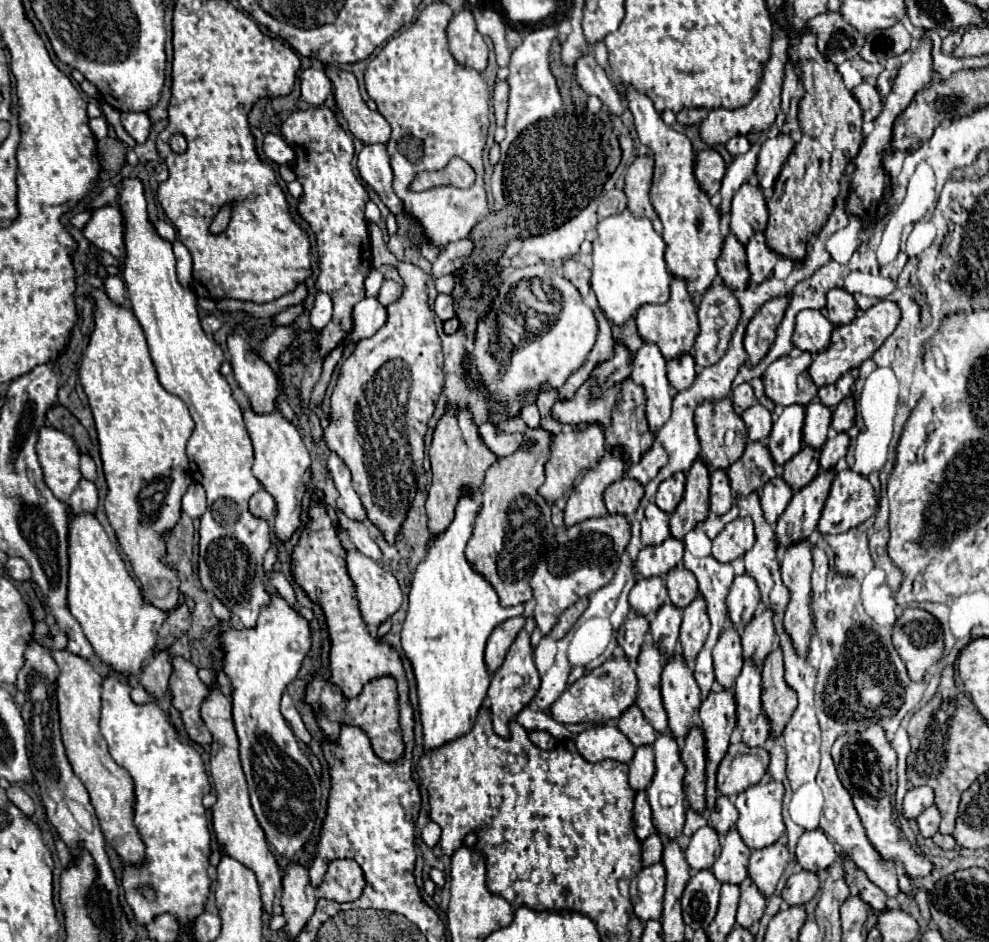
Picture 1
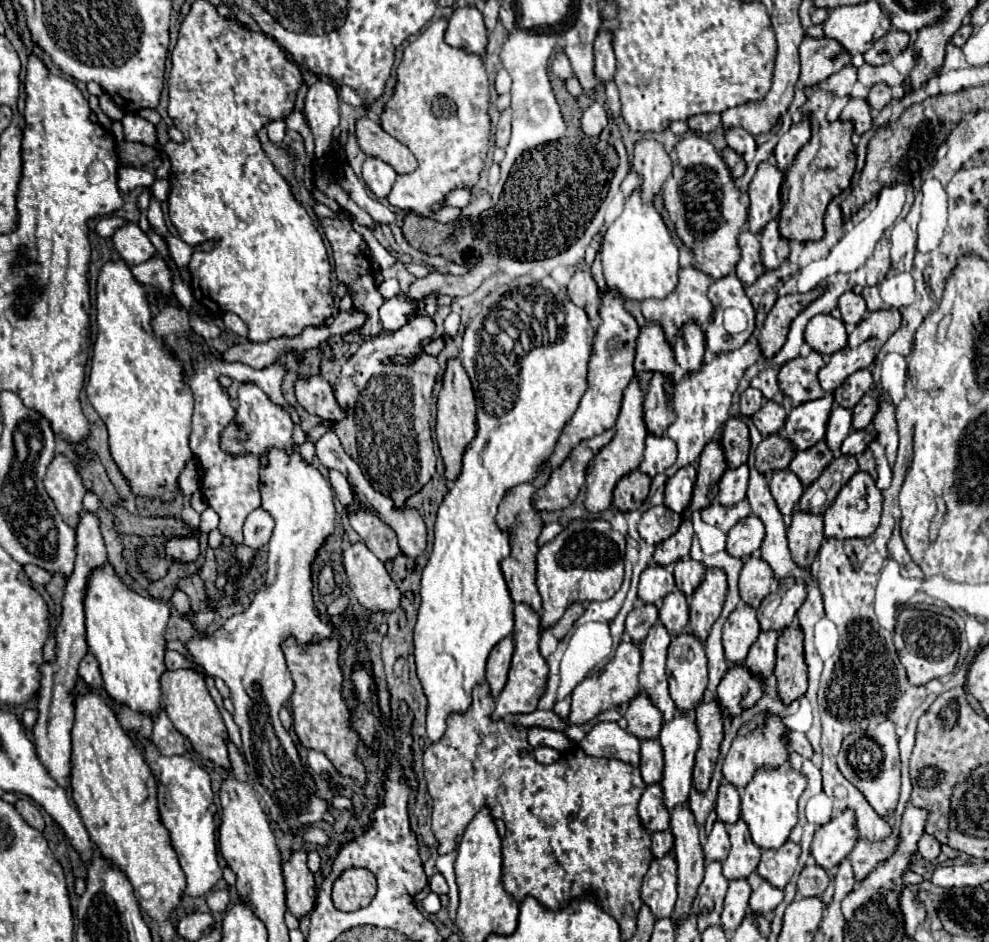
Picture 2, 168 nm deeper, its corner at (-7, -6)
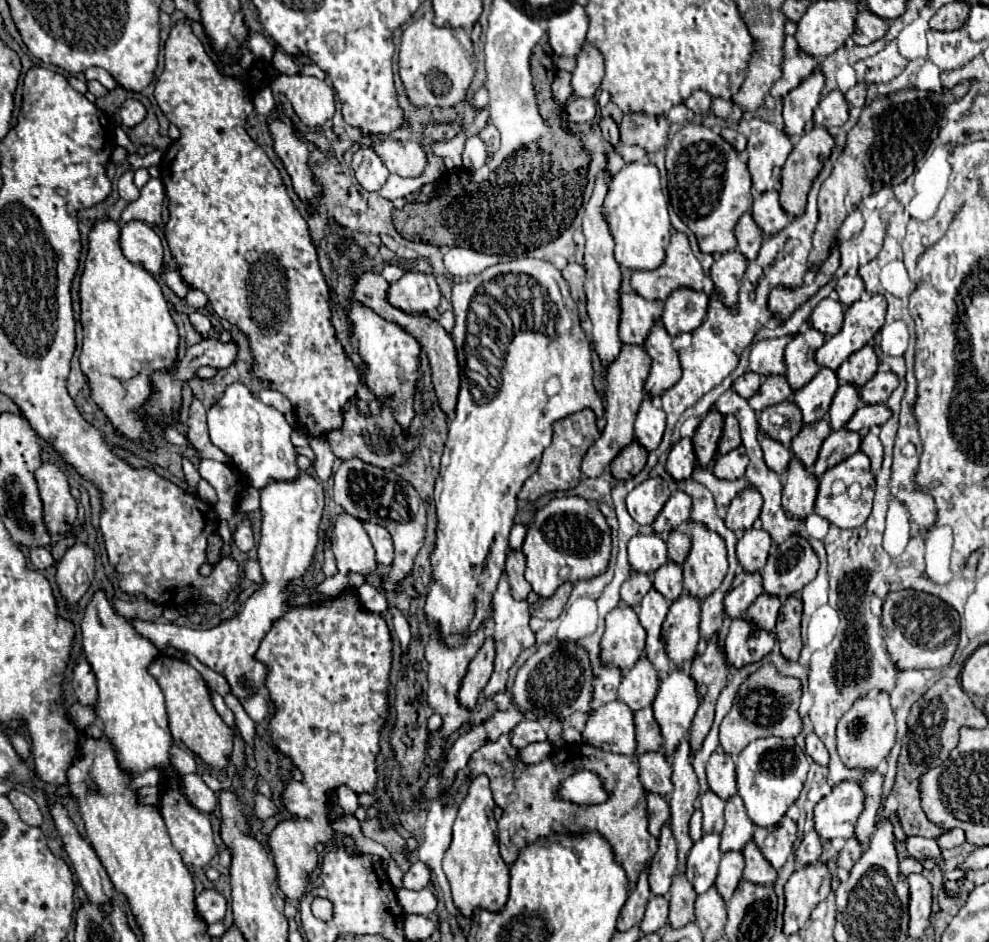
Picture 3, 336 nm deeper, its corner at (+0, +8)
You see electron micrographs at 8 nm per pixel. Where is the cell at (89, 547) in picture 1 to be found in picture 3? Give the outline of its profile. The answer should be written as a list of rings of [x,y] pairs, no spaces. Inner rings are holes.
[[[104,590],[94,592],[94,596],[90,598],[90,602],[86,606],[86,612],[82,618],[82,648],[96,674],[98,718],[104,724],[104,734],[108,736],[108,740],[114,744],[114,750],[118,752],[120,766],[126,772],[134,772],[134,774],[142,774],[144,770],[156,768],[156,766],[170,766],[168,750],[172,744],[172,736],[168,730],[164,694],[162,694],[158,682],[148,674],[148,666],[158,656],[158,648],[152,642],[148,642],[148,638],[144,638],[142,634],[136,634],[130,620],[126,620],[124,616],[118,614],[118,610],[114,608],[112,600],[106,596]]]

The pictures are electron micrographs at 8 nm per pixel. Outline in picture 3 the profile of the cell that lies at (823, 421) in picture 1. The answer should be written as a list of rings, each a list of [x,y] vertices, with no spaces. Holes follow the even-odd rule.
[[[840,384],[832,404],[830,404],[830,428],[832,430],[844,430],[846,422],[852,418],[852,414],[856,412],[860,404],[860,396],[858,396],[858,388],[852,384]]]

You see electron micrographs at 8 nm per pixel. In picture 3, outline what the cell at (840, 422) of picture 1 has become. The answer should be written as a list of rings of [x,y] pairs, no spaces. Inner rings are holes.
[[[876,372],[872,380],[868,380],[860,388],[860,398],[866,404],[884,404],[892,390],[898,386],[898,378],[892,372]]]

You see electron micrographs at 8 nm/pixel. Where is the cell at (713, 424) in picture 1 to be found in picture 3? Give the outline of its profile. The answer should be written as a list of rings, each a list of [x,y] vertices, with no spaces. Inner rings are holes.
[[[728,414],[728,416],[724,416],[724,430],[722,430],[722,438],[720,438],[720,444],[718,444],[718,452],[726,454],[726,452],[738,448],[740,444],[742,444],[740,426],[738,426],[736,418],[732,414]]]

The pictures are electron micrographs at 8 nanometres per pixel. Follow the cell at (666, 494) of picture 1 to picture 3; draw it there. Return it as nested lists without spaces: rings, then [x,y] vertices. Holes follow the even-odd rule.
[[[682,438],[680,442],[676,442],[668,454],[668,462],[666,462],[666,472],[672,476],[672,480],[680,482],[684,478],[692,476],[692,470],[696,466],[696,456],[692,450],[692,440]]]

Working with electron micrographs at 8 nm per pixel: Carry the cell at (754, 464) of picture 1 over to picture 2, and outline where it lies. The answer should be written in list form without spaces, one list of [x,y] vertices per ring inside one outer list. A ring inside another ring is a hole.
[[[771,434],[765,436],[763,442],[759,444],[755,452],[755,466],[763,474],[771,474],[775,470],[785,470],[793,458],[795,450],[793,444],[781,436],[781,434]]]

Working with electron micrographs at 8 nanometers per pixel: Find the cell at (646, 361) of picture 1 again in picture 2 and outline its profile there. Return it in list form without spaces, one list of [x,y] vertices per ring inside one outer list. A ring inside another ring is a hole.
[[[647,322],[641,328],[635,348],[635,370],[659,370],[673,376],[675,370],[675,356],[673,348],[665,338],[661,324]]]

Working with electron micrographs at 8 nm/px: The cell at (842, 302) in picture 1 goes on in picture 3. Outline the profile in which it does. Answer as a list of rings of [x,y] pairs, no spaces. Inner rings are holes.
[[[846,274],[846,276],[838,278],[836,292],[838,292],[838,298],[844,306],[852,306],[852,302],[856,302],[864,294],[864,282],[860,276]]]

